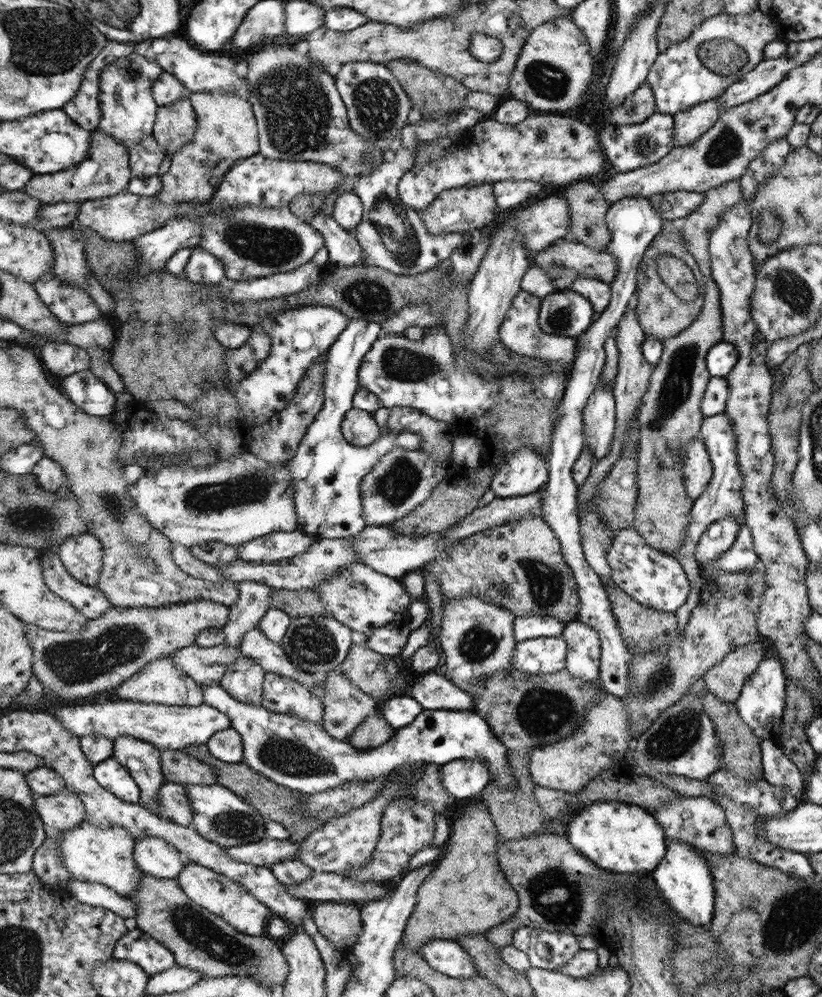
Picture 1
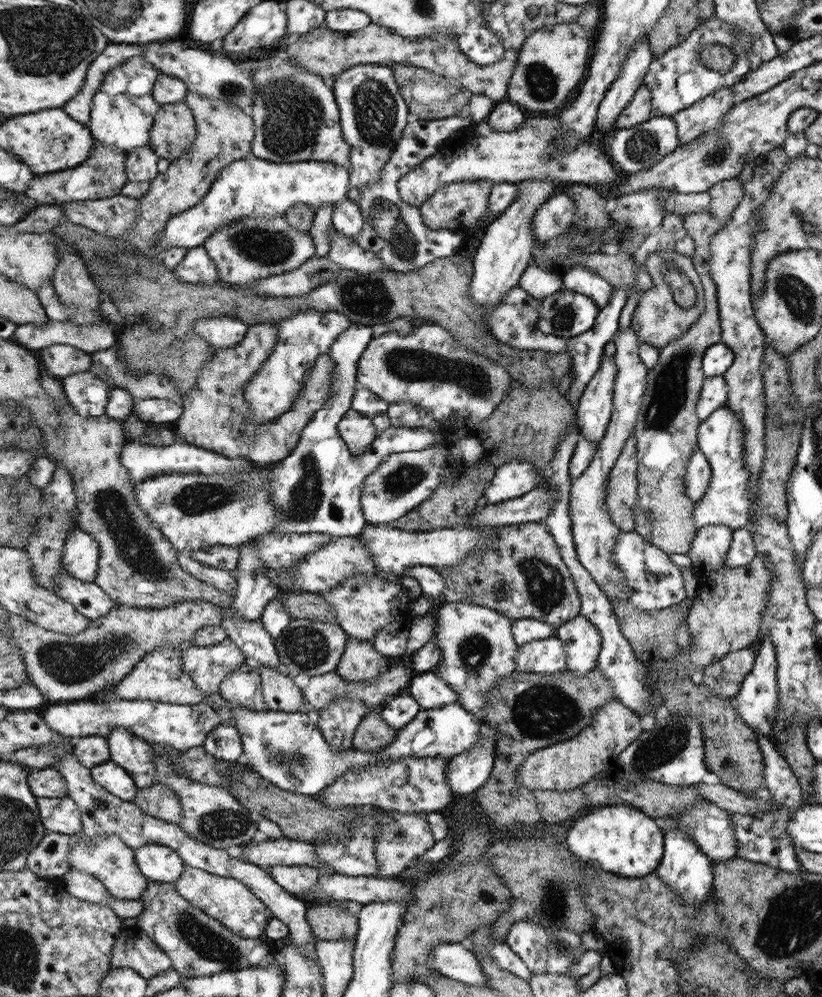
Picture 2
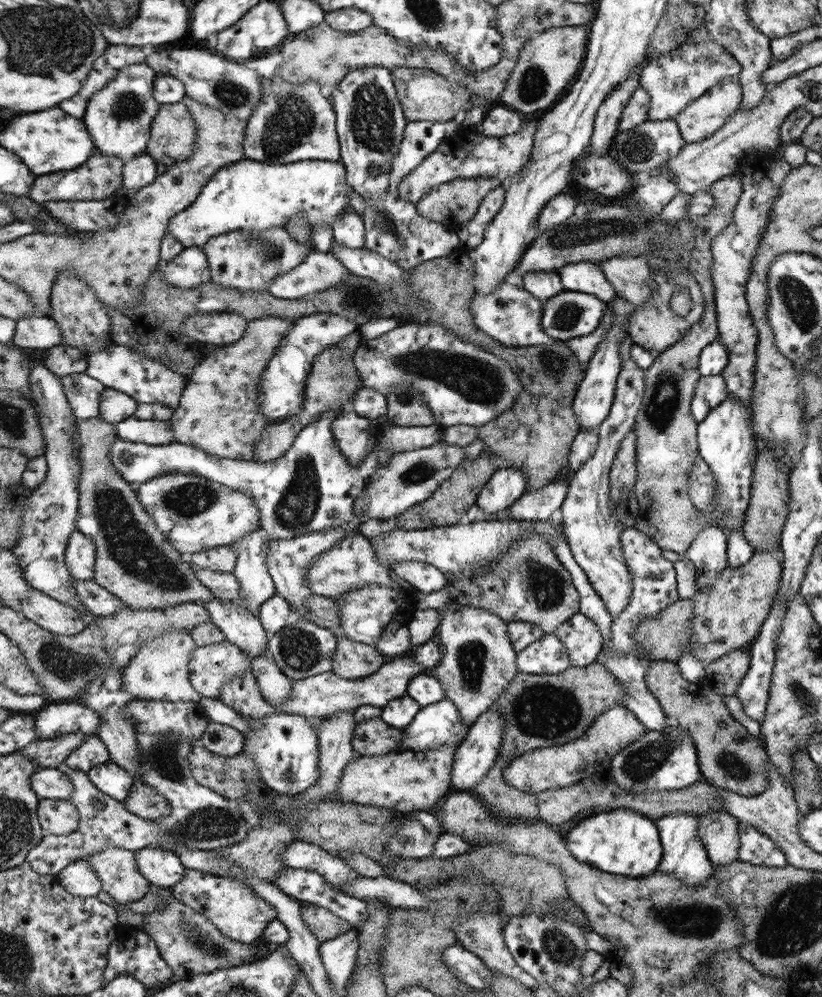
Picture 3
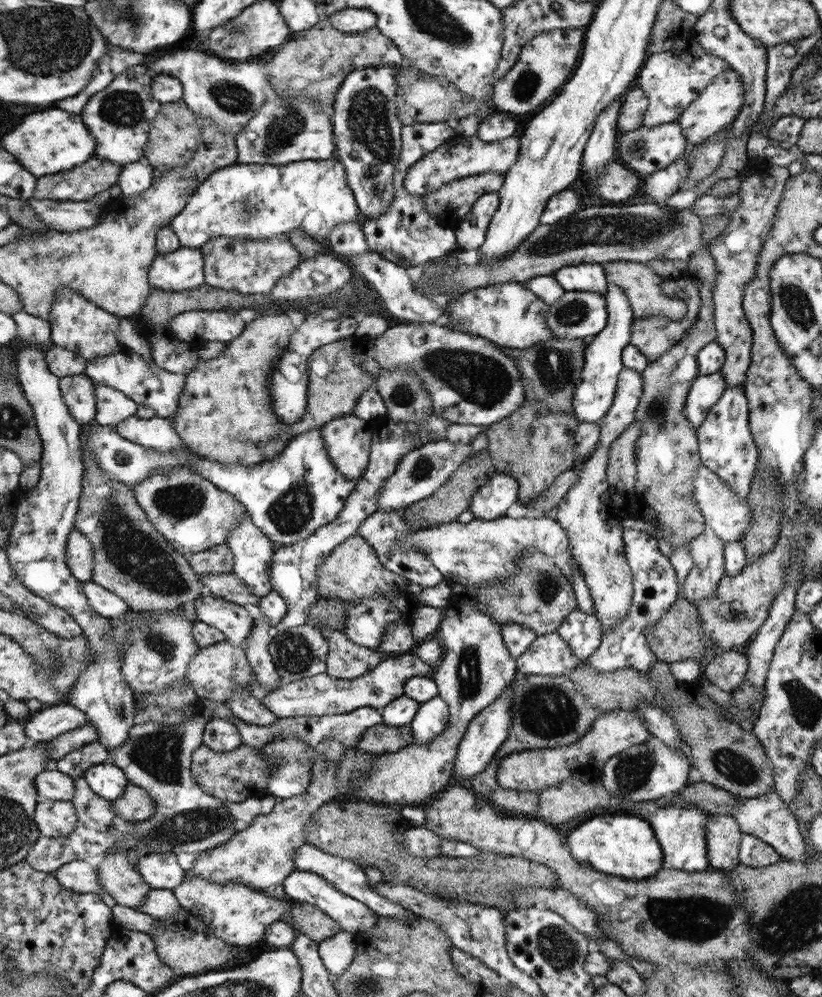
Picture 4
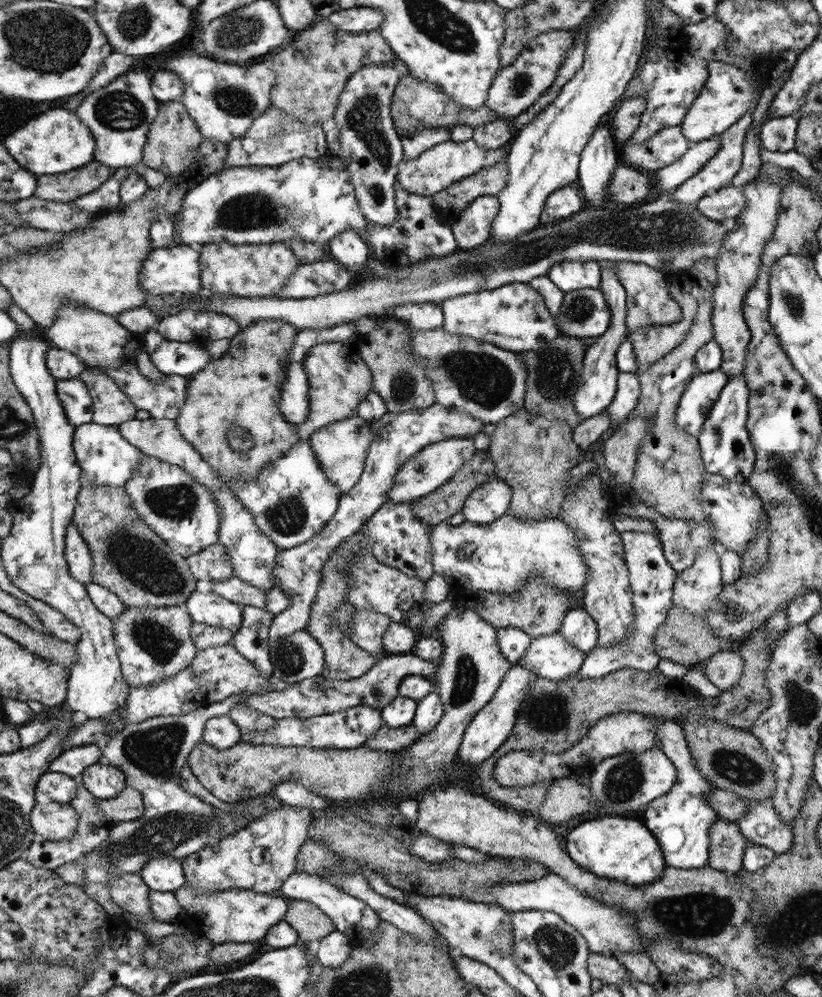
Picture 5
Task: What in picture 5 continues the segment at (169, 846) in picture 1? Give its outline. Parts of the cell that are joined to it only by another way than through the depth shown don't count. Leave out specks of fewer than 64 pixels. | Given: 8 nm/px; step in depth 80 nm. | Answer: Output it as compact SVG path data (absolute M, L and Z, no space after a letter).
M174 856L151 858L140 875L152 890L170 893L182 889L187 880L183 862Z

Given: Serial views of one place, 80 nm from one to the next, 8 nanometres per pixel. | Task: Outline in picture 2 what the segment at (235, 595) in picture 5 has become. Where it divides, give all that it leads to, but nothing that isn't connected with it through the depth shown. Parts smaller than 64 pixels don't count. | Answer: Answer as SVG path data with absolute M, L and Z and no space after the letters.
M177 551L177 557L183 569L188 571L191 575L201 579L202 582L210 586L216 587L222 592L232 592L235 594L237 577L234 576L231 571L202 564L192 557L186 556L183 551Z

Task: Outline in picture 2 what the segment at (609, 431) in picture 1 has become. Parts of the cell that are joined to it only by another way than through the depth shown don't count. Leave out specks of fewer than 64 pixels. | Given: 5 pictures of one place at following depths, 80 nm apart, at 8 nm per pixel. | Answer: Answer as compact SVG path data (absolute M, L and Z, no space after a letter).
M604 354L576 406L575 416L580 434L596 444L601 441L607 422L612 418L617 370L615 360Z

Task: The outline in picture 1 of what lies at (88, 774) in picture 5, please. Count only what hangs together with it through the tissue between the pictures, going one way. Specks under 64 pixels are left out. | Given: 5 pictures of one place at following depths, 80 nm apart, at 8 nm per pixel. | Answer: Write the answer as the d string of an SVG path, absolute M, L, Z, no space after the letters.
M108 758L99 762L94 766L93 774L106 790L118 798L131 803L140 802L141 791L136 779L116 759Z

